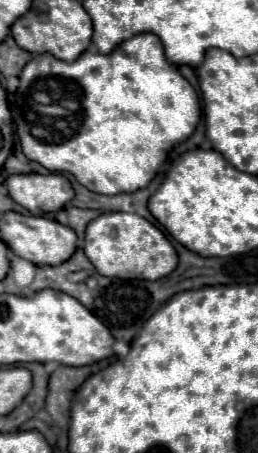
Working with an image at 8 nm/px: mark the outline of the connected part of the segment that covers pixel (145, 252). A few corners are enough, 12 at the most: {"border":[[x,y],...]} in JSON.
{"border":[[128,212],[86,228],[98,274],[160,280],[178,256],[160,228]]}

